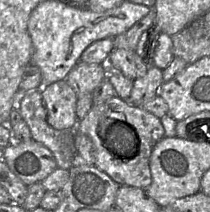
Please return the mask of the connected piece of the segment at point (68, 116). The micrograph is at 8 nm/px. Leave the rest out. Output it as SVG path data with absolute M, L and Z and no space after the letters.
M65 80L43 84L40 88L48 124L55 130L75 130L78 123L78 96Z

